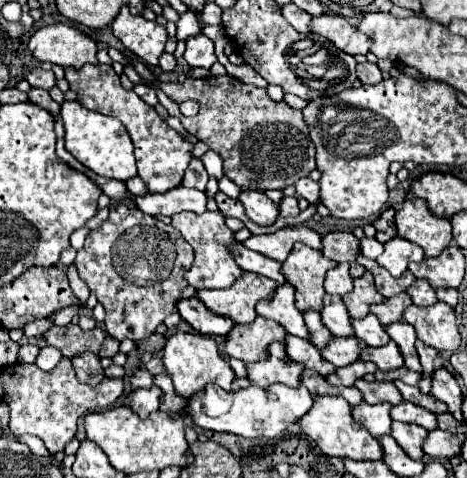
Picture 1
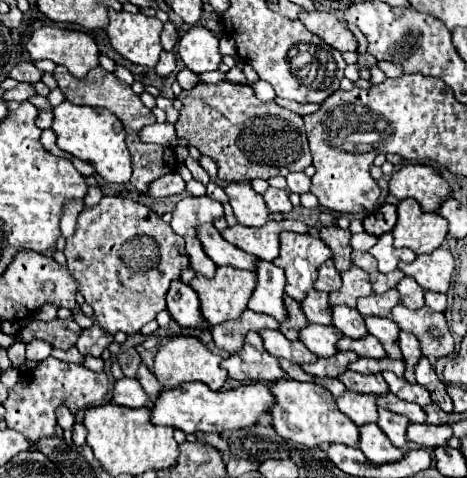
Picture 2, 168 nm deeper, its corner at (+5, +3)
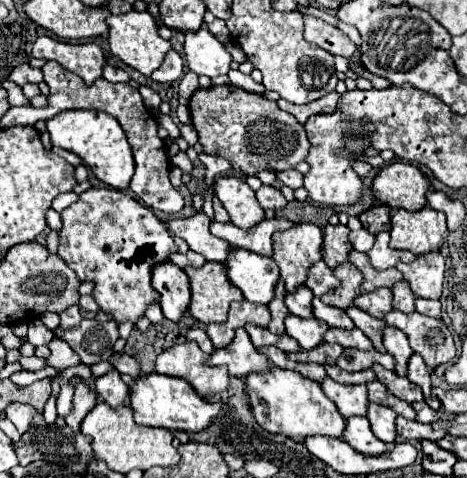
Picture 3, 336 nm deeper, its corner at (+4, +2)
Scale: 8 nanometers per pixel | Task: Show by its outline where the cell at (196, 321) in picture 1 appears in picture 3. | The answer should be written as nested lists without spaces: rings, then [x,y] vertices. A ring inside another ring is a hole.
[[[171,261],[155,263],[151,267],[151,283],[161,295],[159,305],[163,315],[171,321],[179,321],[189,307],[189,281],[185,271]]]

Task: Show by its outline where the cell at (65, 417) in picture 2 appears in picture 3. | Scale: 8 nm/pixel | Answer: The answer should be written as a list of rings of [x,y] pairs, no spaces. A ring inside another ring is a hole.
[[[61,381],[61,391],[57,395],[57,413],[65,417],[73,407],[73,385],[69,381]]]

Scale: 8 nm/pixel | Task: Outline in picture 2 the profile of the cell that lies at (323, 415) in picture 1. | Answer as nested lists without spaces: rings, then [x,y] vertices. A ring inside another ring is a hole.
[[[282,380],[274,384],[272,394],[276,398],[276,408],[270,410],[272,414],[272,426],[282,438],[290,438],[298,444],[304,444],[308,448],[324,448],[330,444],[346,444],[346,446],[358,446],[360,442],[360,430],[354,422],[350,422],[348,416],[340,414],[336,408],[334,396],[324,390],[318,384],[298,382],[298,380]]]

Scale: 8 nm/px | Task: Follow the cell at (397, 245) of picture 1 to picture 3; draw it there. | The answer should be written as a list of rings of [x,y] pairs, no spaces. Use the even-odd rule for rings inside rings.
[[[389,233],[375,235],[375,245],[373,245],[373,249],[367,255],[371,259],[373,269],[377,269],[377,271],[385,271],[385,269],[393,267],[399,261],[397,259],[397,251],[393,251],[389,247]]]

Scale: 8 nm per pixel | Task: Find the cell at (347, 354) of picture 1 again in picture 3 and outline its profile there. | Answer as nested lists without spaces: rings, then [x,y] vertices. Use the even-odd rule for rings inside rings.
[[[297,315],[285,317],[285,333],[291,335],[303,349],[317,347],[327,329],[329,327],[317,319],[303,319]]]

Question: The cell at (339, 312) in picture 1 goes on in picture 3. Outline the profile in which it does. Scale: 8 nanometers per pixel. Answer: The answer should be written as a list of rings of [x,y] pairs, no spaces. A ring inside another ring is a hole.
[[[297,287],[295,293],[287,293],[285,295],[285,305],[289,307],[289,311],[293,315],[301,315],[301,317],[313,317],[313,311],[311,311],[311,299],[313,299],[313,293],[309,291],[309,287]]]

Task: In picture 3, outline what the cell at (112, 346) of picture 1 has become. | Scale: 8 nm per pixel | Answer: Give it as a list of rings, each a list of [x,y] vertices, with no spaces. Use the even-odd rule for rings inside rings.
[[[85,317],[77,327],[71,329],[55,329],[57,337],[67,341],[69,347],[81,357],[85,365],[93,365],[99,361],[107,361],[113,353],[113,345],[119,339],[117,323],[105,321],[99,323],[93,317]]]

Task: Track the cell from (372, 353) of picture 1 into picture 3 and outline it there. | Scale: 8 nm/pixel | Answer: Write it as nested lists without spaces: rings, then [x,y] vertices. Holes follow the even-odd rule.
[[[329,327],[329,331],[323,337],[327,343],[339,343],[341,347],[355,347],[355,349],[363,349],[369,351],[373,349],[373,345],[369,343],[369,339],[365,339],[365,335],[361,335],[361,331],[357,329],[335,329]]]

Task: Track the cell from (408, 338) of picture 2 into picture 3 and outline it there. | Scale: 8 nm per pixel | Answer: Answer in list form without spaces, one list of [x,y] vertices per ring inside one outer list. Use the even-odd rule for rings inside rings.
[[[395,327],[383,329],[383,345],[389,355],[395,357],[395,373],[405,377],[405,363],[409,361],[409,355],[413,355],[409,347],[409,339],[405,339],[403,331],[397,331]]]

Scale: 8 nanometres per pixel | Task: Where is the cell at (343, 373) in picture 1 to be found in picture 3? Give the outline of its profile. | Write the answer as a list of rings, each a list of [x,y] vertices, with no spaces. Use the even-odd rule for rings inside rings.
[[[321,343],[315,349],[309,349],[309,351],[301,349],[297,353],[289,353],[287,357],[291,357],[293,361],[303,361],[303,363],[311,363],[313,361],[313,363],[321,363],[321,365],[325,365],[325,363],[335,365],[337,359],[339,359],[339,355],[341,355],[341,351],[343,351],[341,345]]]

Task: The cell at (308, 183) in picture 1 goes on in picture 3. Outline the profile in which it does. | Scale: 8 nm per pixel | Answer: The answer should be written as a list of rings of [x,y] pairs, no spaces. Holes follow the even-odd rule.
[[[295,169],[279,171],[279,173],[275,173],[275,175],[277,175],[277,179],[279,179],[283,185],[287,185],[287,187],[291,187],[291,189],[303,187],[303,175],[301,175],[299,171],[295,171]]]

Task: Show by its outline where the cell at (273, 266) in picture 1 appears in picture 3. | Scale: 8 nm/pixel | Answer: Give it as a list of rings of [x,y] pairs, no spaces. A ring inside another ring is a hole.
[[[201,211],[187,219],[167,221],[167,229],[173,235],[181,237],[189,245],[191,251],[201,253],[207,261],[221,263],[221,261],[225,261],[225,255],[229,255],[231,247],[223,239],[211,235],[209,223],[211,223],[211,219]]]

